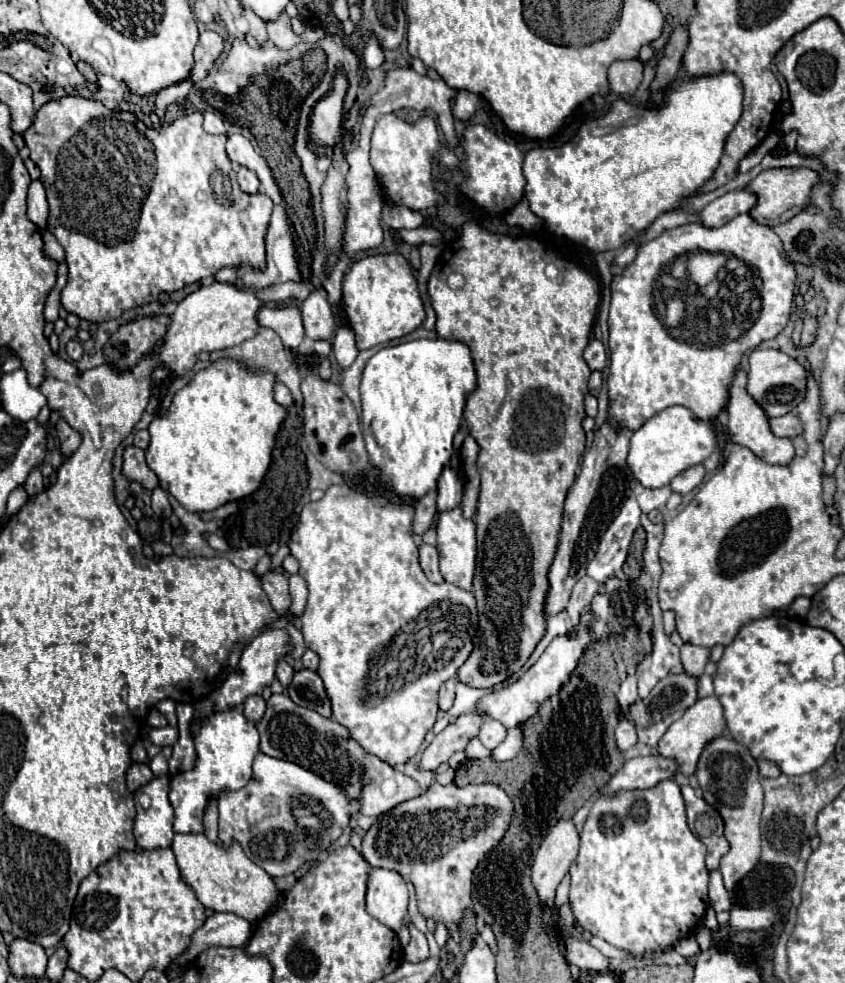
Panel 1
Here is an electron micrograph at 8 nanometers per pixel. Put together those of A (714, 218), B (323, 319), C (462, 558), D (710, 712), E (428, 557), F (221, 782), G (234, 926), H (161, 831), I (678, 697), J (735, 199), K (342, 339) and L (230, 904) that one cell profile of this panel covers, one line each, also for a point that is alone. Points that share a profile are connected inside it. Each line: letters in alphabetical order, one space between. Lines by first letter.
A J
B
C
D
E
F
G
H
I
K
L

